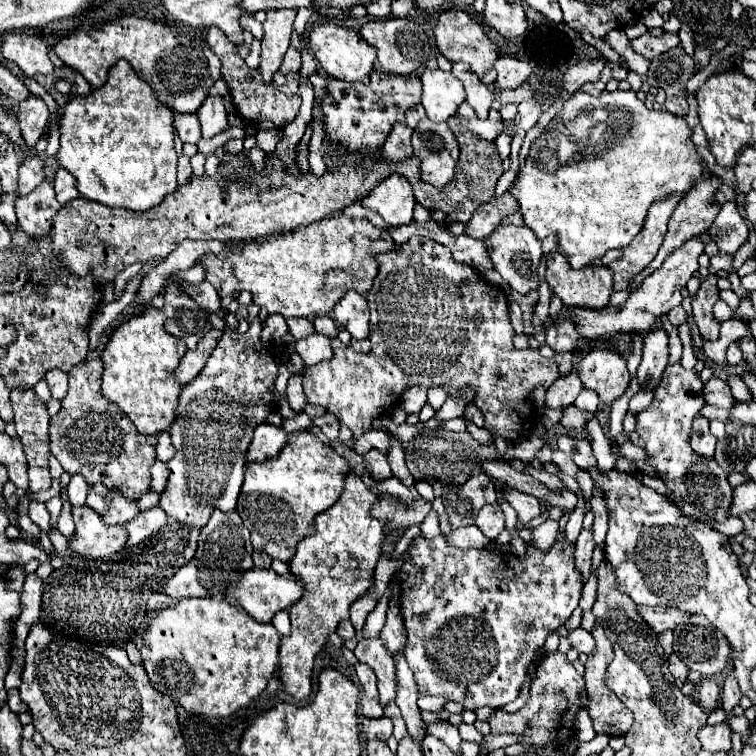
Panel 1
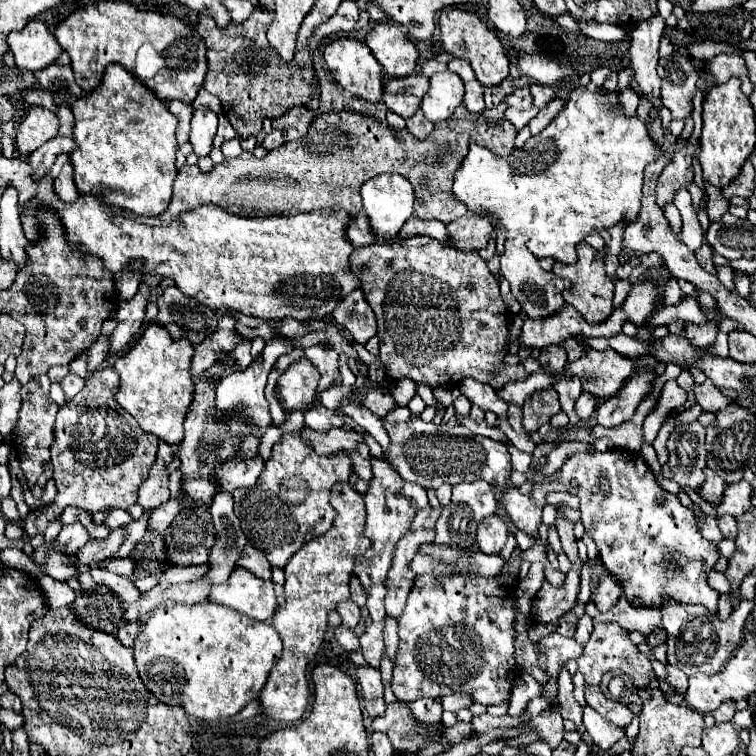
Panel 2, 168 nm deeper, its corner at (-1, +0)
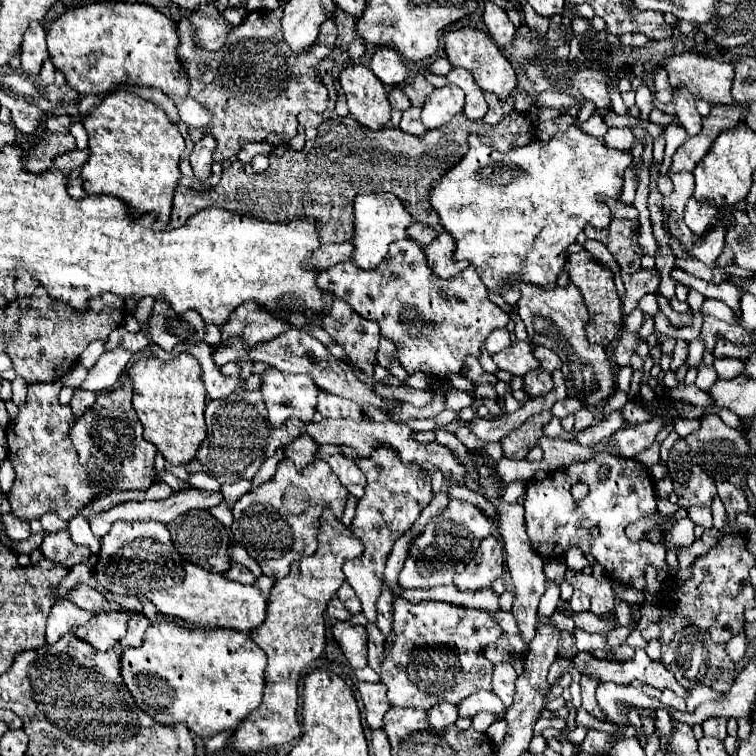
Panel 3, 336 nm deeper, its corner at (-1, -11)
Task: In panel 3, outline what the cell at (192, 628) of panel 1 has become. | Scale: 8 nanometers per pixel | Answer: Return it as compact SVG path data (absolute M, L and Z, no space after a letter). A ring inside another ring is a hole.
M177 621L149 625L141 647L121 653L121 673L135 703L163 725L185 723L197 737L233 731L261 705L267 655L249 633L221 627L187 627Z

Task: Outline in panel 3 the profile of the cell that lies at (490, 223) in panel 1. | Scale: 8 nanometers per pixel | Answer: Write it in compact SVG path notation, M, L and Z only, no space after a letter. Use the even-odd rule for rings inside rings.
M445 231L437 235L435 243L425 245L425 257L429 267L437 271L437 275L443 279L457 275L469 265L469 263L455 263L455 259L451 259L453 253L455 253L455 239L451 239L451 235L447 235Z

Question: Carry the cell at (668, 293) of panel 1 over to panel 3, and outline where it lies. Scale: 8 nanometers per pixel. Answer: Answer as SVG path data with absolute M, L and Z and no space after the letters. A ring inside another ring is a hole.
M517 341L511 347L495 353L493 361L503 371L509 371L513 375L525 375L527 371L539 367L539 361L533 357L531 347L535 347L531 341Z

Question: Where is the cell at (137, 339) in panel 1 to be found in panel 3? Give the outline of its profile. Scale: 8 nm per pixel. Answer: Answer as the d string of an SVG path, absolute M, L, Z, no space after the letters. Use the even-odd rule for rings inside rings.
M181 353L173 361L161 361L159 357L143 357L129 371L133 385L133 409L143 425L143 435L151 441L167 463L185 465L189 463L203 439L205 439L205 387L201 381L201 367L195 357Z

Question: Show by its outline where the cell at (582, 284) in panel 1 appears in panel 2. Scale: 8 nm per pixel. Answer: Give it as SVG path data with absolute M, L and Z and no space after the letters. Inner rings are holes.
M585 241L576 247L578 260L573 265L557 264L561 270L557 270L559 276L567 276L569 280L575 282L573 288L563 292L563 298L569 306L573 306L589 324L599 324L603 322L611 312L613 312L613 280L605 272L605 260L603 254L597 252ZM585 280L585 282L583 282Z

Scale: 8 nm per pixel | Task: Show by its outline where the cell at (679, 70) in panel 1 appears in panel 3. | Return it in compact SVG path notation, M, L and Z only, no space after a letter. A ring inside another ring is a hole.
M683 83L679 87L673 87L673 107L675 113L673 117L683 125L683 129L689 135L697 135L701 131L701 115L695 109L695 97L691 95L691 91L687 91L683 87Z

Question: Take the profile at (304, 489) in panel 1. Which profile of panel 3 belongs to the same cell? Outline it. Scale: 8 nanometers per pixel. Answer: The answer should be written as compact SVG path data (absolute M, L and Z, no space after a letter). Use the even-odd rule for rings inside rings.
M283 459L267 483L245 493L235 503L231 531L267 577L281 579L287 575L291 563L315 553L321 511L331 507L335 517L341 517L347 497L349 493L339 483L339 477L321 459L315 459L301 471Z

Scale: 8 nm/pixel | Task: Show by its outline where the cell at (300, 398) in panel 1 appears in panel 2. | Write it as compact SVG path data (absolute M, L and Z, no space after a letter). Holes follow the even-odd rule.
M307 358L293 362L277 380L277 396L283 408L289 412L307 408L315 398L317 382L319 372Z

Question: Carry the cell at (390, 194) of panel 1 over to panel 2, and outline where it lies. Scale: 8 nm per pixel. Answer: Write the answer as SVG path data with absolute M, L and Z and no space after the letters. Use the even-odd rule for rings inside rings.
M383 174L367 180L361 186L361 196L363 196L363 210L369 218L369 230L375 234L377 240L391 240L399 234L401 226L409 220L413 214L413 186L407 182L407 178L399 174Z

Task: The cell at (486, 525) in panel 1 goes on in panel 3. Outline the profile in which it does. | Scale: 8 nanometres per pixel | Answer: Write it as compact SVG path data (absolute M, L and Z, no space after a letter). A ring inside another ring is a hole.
M489 535L479 545L479 551L475 551L475 557L465 567L465 571L455 575L453 585L471 591L489 587L495 579L503 575L503 567L505 567L503 541L497 535Z

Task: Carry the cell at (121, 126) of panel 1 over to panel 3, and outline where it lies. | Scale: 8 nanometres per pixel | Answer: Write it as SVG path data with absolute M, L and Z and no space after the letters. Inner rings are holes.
M115 89L89 111L83 127L89 135L87 149L91 153L81 167L85 193L119 195L135 215L157 213L153 229L165 229L171 215L173 191L181 179L179 157L185 141L163 109L127 89Z

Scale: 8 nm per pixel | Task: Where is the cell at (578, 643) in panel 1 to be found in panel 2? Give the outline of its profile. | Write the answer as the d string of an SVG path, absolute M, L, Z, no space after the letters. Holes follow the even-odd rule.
M557 632L545 636L535 646L545 656L545 672L551 678L559 676L559 672L567 664L567 660L577 660L583 652L581 644L577 644L573 638L565 638Z

